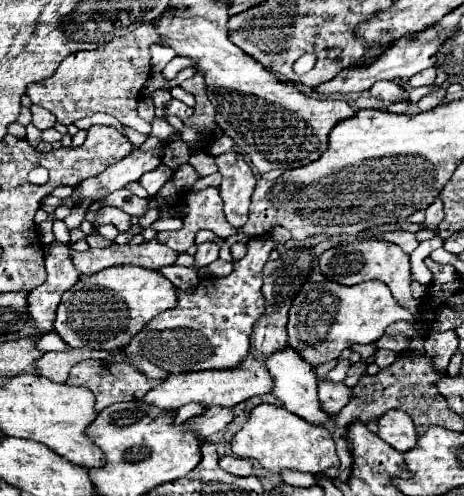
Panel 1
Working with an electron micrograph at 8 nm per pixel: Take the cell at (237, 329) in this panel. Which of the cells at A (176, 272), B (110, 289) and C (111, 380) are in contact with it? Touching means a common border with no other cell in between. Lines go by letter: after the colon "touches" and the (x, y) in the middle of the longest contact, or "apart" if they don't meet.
A: touches (191, 288)
B: touches (167, 309)
C: touches (141, 372)

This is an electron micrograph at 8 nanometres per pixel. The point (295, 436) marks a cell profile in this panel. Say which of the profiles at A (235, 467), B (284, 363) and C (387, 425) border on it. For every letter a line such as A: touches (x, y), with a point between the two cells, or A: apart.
A: touches (237, 456)
B: touches (303, 418)
C: apart

